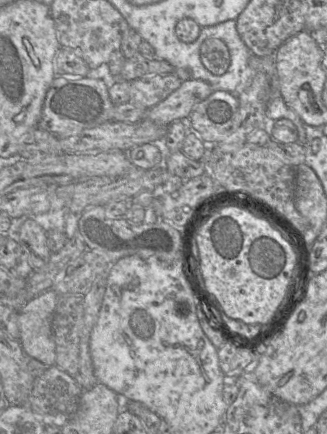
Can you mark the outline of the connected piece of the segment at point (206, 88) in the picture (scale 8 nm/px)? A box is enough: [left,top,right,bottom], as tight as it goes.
[145,81,213,126]

